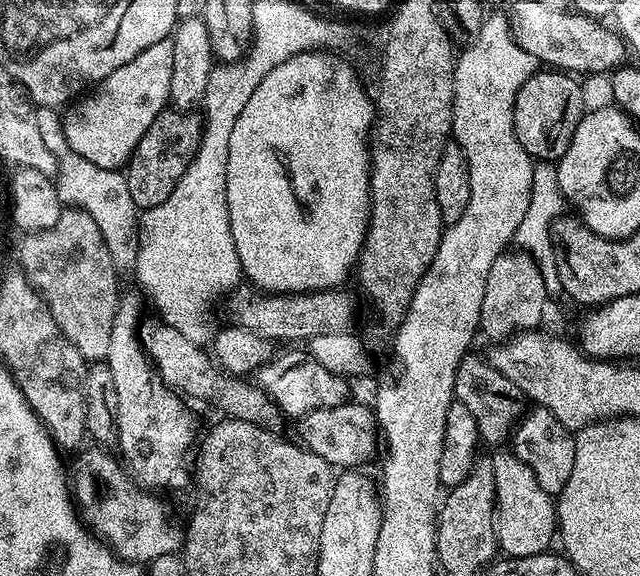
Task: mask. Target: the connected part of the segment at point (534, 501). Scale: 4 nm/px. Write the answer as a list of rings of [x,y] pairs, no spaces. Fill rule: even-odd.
[[[503,450],[494,451],[497,453],[492,453],[491,456],[493,469],[495,470],[495,498],[497,499],[495,514],[493,515],[497,547],[509,558],[537,556],[550,547],[549,543],[552,540],[554,543],[555,533],[557,532],[557,505],[554,497],[549,496],[547,490],[543,490],[543,486],[539,486],[539,478],[535,478],[535,474],[531,474],[531,466],[523,463],[518,456],[513,455],[512,451],[499,451]]]

